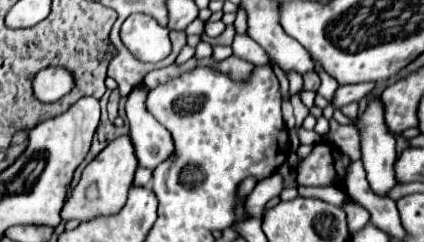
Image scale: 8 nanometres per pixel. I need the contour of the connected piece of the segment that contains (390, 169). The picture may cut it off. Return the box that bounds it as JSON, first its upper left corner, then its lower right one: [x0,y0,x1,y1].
[356,101,396,197]

